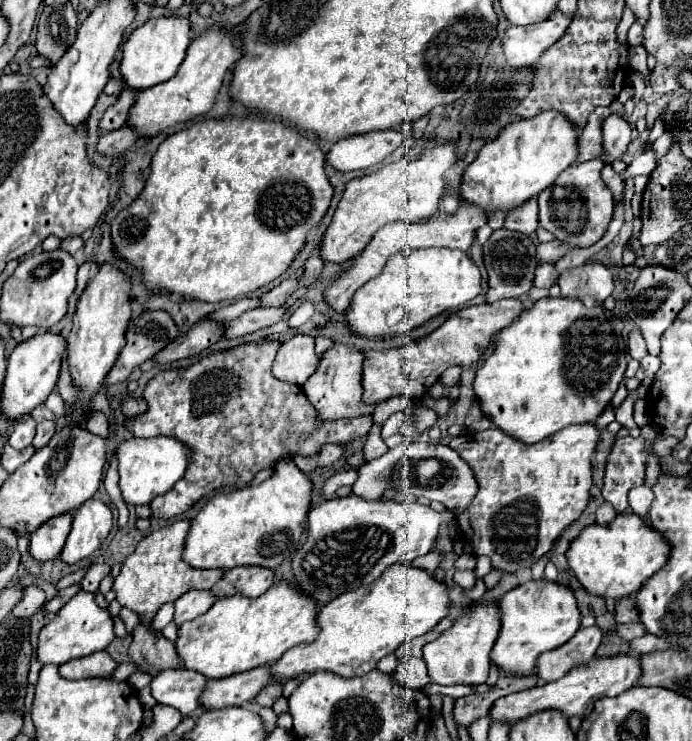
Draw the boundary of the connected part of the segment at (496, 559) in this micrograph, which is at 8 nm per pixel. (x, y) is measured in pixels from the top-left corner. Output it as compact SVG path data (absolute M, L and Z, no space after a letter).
M579 423L565 427L559 433L533 445L525 445L523 441L497 427L491 427L481 435L467 431L459 437L453 437L449 441L449 447L455 449L461 459L471 467L479 483L475 499L471 501L467 511L457 517L465 539L475 549L475 555L489 555L495 569L509 573L515 573L523 567L531 567L539 557L543 557L553 547L553 541L561 535L561 531L569 523L577 521L587 507L589 489L593 485L591 457L595 453L599 437L601 429L595 427L595 423Z

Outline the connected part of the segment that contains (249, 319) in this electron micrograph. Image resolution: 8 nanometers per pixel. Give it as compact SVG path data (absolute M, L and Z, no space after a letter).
M277 305L277 307L259 307L253 311L243 313L239 319L229 321L227 329L225 329L225 337L243 337L247 333L255 333L259 329L271 327L283 319L289 319L291 309L287 309L285 305Z

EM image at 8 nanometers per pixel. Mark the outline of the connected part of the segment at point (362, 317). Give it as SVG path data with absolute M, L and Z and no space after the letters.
M415 249L415 251L401 251L393 255L383 273L375 279L367 281L355 295L353 303L347 309L347 323L353 333L365 337L381 337L381 335L403 335L409 333L413 327L423 325L431 317L447 311L447 309L461 309L465 303L473 301L481 293L481 273L473 259L459 249Z

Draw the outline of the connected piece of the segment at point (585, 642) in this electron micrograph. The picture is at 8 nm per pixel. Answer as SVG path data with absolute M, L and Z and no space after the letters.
M597 625L579 629L579 633L575 633L567 645L547 651L537 659L537 675L545 681L561 679L573 665L585 665L591 661L601 645L601 639L603 631Z

